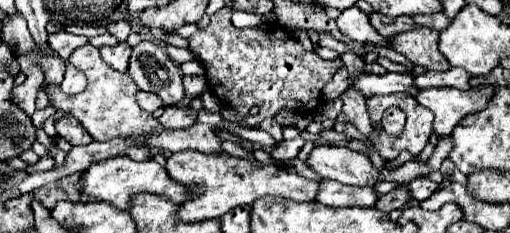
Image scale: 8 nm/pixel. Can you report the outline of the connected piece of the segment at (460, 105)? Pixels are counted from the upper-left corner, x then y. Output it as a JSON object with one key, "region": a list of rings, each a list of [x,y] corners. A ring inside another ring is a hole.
{"region":[[[490,85],[472,87],[468,91],[426,87],[416,95],[416,101],[434,113],[434,133],[440,137],[448,137],[464,115],[486,107],[492,93],[494,91]]]}

